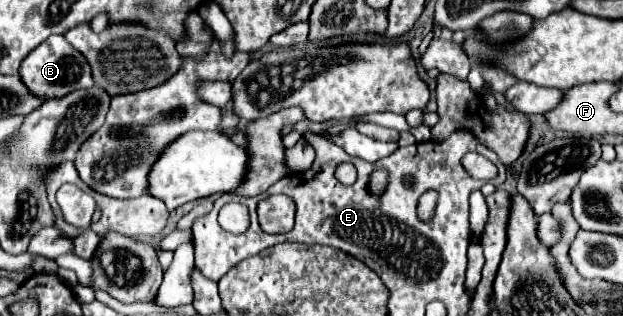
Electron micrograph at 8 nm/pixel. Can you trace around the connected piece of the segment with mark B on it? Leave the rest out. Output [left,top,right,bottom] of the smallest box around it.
[19,34,93,100]

